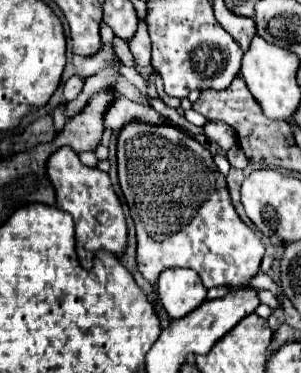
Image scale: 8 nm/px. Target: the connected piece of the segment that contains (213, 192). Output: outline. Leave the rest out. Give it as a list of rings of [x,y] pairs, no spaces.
[[[129,123],[119,133],[117,163],[119,183],[137,227],[137,269],[151,283],[153,289],[159,275],[171,267],[195,269],[207,289],[219,285],[245,287],[249,279],[259,273],[265,247],[259,235],[249,229],[237,215],[229,197],[227,181],[215,167],[213,155],[203,143],[175,127]]]

